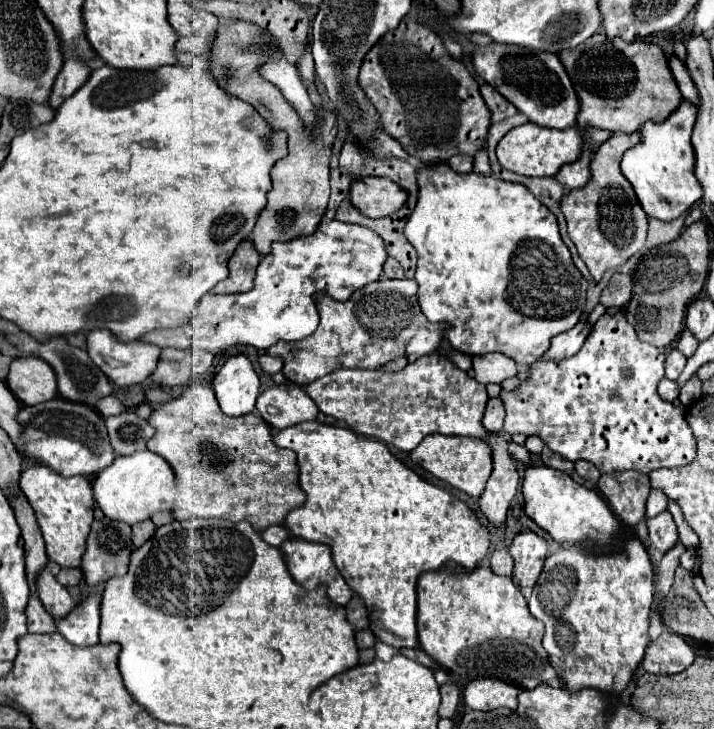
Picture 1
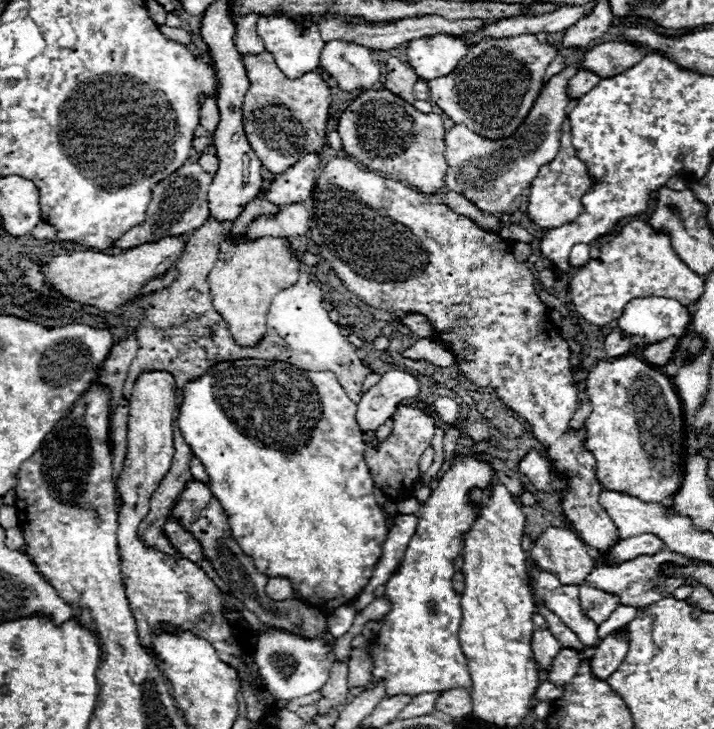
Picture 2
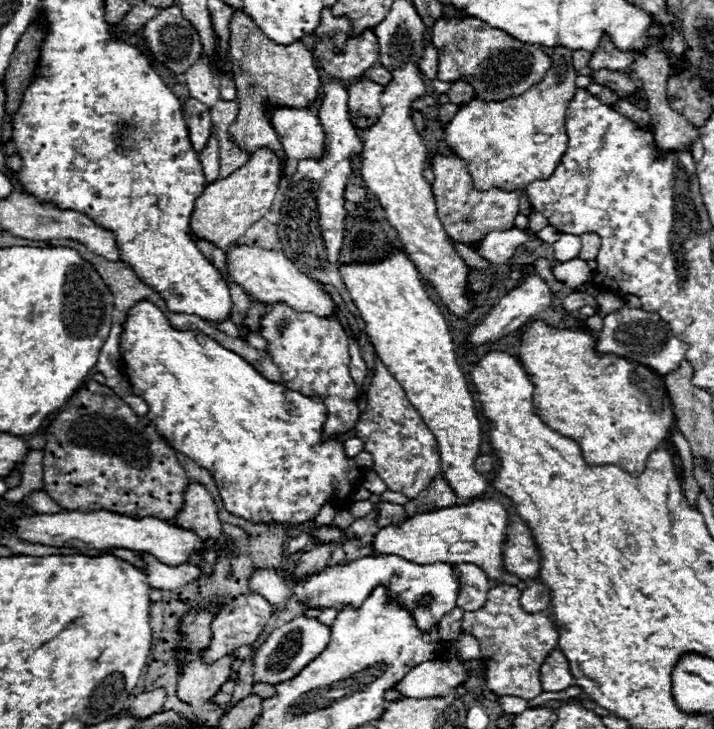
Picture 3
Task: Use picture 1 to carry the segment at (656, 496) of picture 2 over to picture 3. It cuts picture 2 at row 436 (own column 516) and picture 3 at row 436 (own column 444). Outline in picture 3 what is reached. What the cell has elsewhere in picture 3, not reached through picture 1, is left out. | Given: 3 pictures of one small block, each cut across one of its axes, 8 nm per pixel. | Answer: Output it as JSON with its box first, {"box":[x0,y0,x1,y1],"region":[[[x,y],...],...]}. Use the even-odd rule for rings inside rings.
{"box":[520,322,674,476],"region":[[[534,322],[526,328],[520,342],[520,360],[526,374],[532,376],[530,380],[536,388],[534,406],[540,418],[562,436],[576,440],[588,464],[616,464],[632,476],[640,476],[646,468],[648,456],[670,438],[670,428],[674,424],[672,402],[664,388],[664,380],[648,366],[622,356],[600,354],[596,350],[596,338],[588,332],[560,330],[550,328],[544,322]]]}

